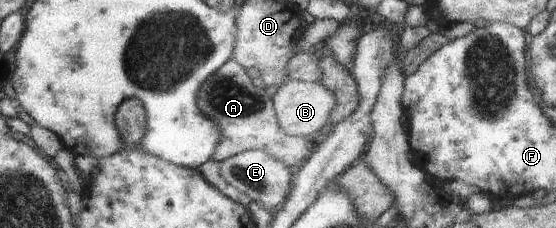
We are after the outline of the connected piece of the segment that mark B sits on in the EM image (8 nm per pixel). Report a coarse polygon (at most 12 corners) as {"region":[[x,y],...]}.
{"region":[[287,81],[272,95],[281,130],[313,138],[336,103],[321,82]]}

